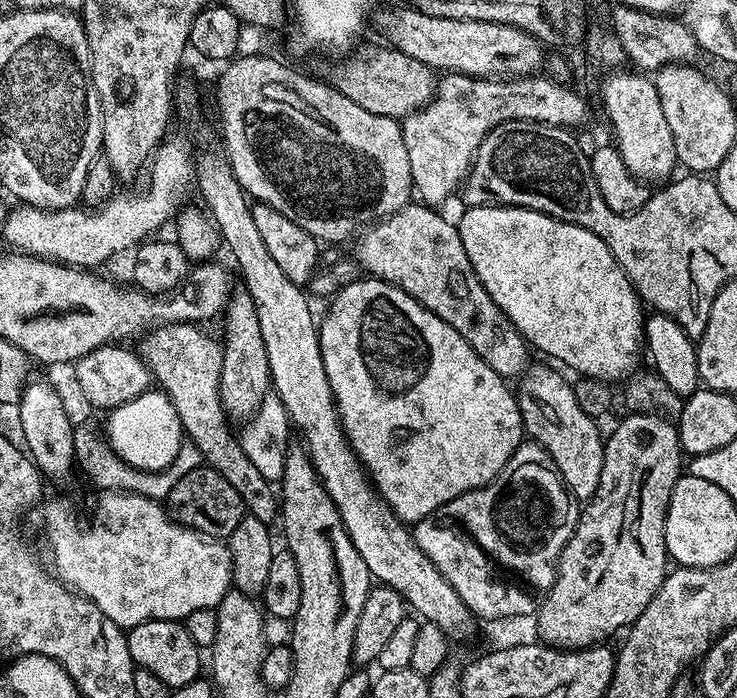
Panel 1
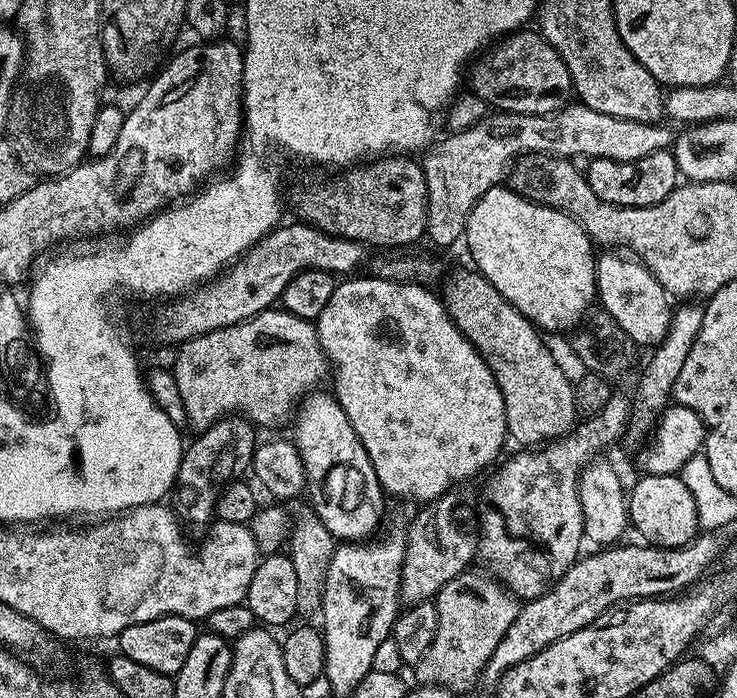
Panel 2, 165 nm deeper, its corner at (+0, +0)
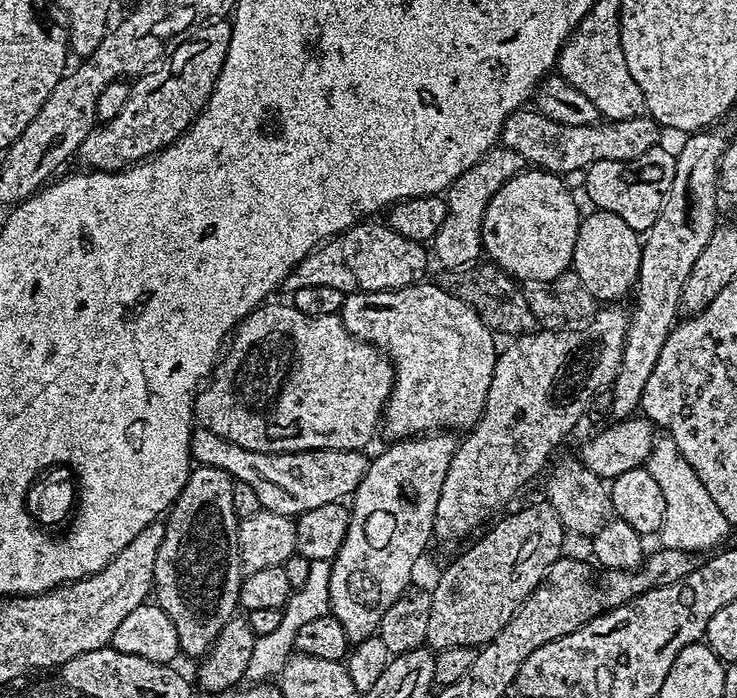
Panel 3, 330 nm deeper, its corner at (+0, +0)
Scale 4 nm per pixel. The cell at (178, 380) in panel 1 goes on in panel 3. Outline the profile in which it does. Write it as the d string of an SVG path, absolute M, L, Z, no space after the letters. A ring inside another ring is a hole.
M272 303L261 304L236 325L230 337L230 347L227 349L222 363L215 369L214 375L207 381L206 387L196 394L194 416L199 427L209 428L214 434L226 438L231 444L246 446L246 450L258 450L259 452L305 452L306 450L326 450L327 448L355 452L367 449L367 444L375 438L376 432L378 436L384 408L392 393L394 370L387 356L378 351L373 344L368 344L366 341L358 339L357 336L352 336L350 330L346 330L346 326L340 321L339 315L314 318L302 314L297 308L292 307L291 303Z

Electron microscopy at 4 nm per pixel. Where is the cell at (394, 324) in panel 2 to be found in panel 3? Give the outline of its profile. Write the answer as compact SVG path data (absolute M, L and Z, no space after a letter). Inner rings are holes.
M421 282L409 288L389 292L349 292L340 307L339 318L352 336L373 344L392 364L394 382L382 417L382 432L395 442L437 430L471 430L484 413L490 378L494 374L498 347L497 337L466 302L441 288L439 283Z

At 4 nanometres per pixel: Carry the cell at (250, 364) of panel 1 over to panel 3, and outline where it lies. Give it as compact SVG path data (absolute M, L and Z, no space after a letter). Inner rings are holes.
M193 467L186 486L182 486L178 498L168 509L163 526L162 546L158 546L158 562L154 562L154 600L170 614L170 622L174 622L178 630L181 653L185 657L200 658L212 647L222 626L237 615L240 602L240 521L234 514L234 481L230 473L217 468Z

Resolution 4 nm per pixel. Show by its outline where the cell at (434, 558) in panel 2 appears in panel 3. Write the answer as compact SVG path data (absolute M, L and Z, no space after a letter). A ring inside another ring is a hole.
M604 306L597 311L595 317L583 326L573 326L571 328L562 328L559 330L533 330L527 334L521 334L511 341L508 349L501 351L496 357L494 374L490 378L490 394L486 394L486 406L484 413L480 416L480 421L467 433L465 440L461 439L456 446L456 452L452 455L450 470L446 470L446 482L442 482L442 494L438 494L438 510L434 510L434 526L432 531L435 539L440 540L460 540L463 536L471 537L480 520L487 518L491 512L499 513L503 504L508 504L516 496L516 491L523 484L528 484L540 471L545 471L544 463L551 456L552 451L571 434L576 428L576 423L588 416L592 407L592 399L596 392L604 389L611 389L614 378L618 374L618 366L622 362L622 350L626 342L626 334L630 323L629 309L620 308L624 306Z

